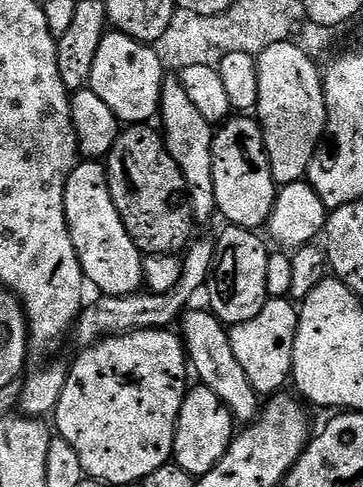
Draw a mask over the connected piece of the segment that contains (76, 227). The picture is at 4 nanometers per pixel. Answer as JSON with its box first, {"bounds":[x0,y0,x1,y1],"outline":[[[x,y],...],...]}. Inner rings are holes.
{"bounds":[65,160,145,298],"outline":[[[81,160],[73,167],[65,189],[65,219],[69,225],[69,235],[75,244],[79,264],[86,279],[101,289],[102,295],[110,298],[126,298],[128,294],[138,293],[142,289],[145,273],[143,272],[143,254],[138,250],[131,236],[126,232],[119,208],[115,208],[109,191],[109,172],[100,161]]]}

